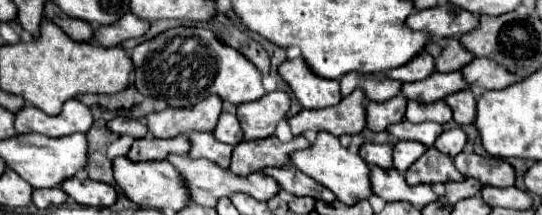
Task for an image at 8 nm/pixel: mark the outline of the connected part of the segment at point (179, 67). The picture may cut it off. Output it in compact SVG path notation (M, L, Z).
M176 27L160 33L158 37L144 41L132 51L134 75L132 83L142 95L154 99L166 99L172 107L194 105L206 95L220 95L234 105L246 101L258 101L266 95L262 87L262 75L250 59L240 51L220 43L212 31L202 27Z

